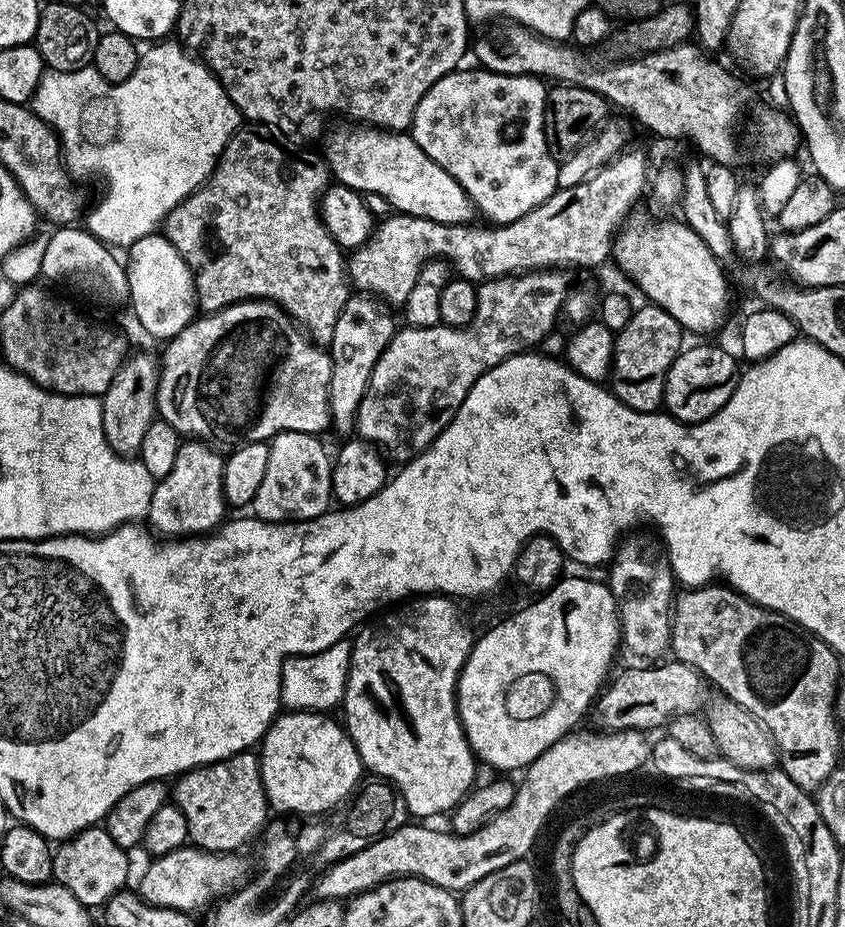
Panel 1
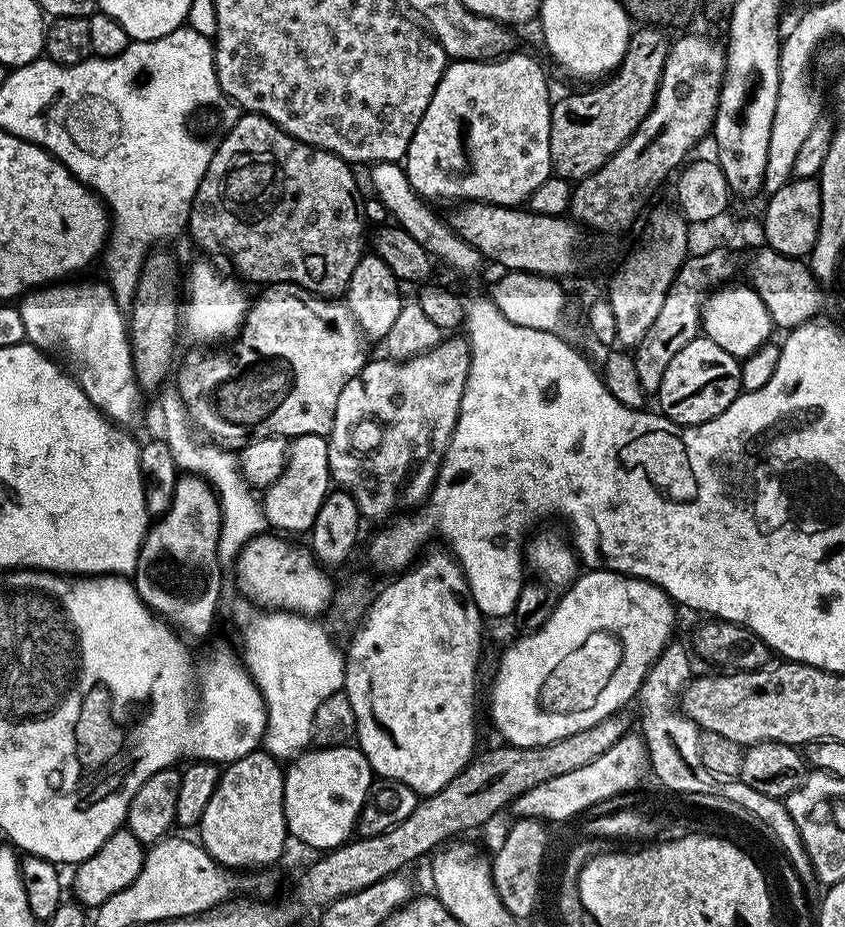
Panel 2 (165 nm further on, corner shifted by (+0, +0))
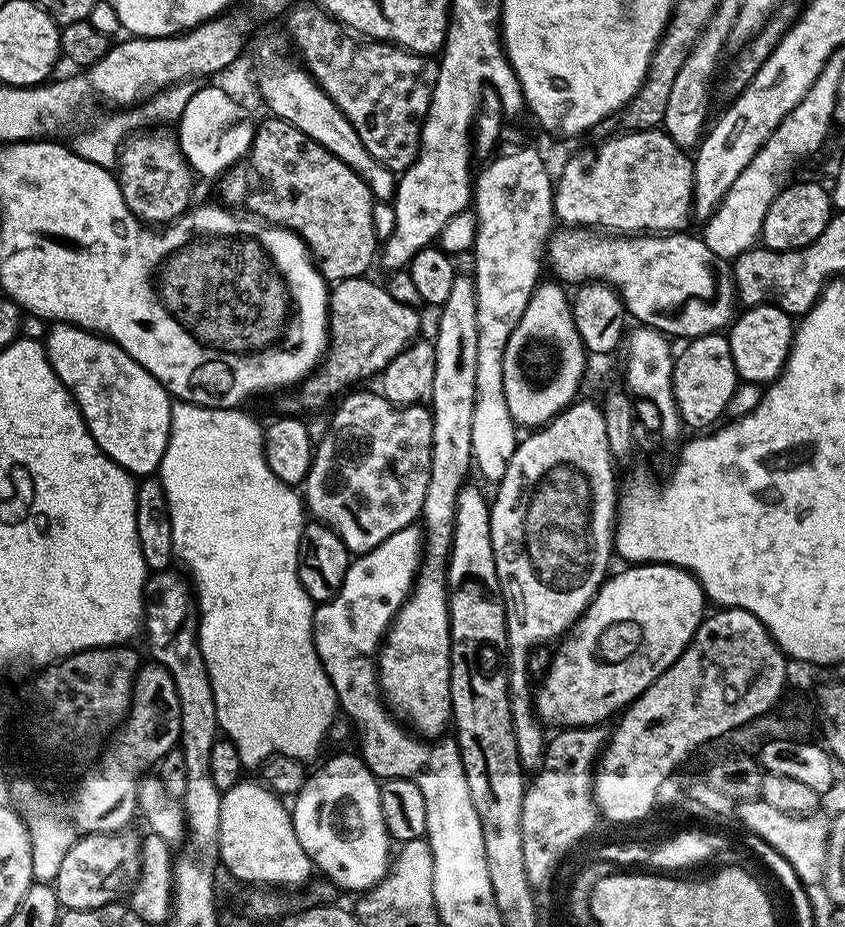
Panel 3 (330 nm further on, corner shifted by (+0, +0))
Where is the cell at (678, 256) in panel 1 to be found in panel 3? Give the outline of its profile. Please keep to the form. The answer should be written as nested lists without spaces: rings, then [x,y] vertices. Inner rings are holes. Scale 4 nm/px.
[[[758,304],[745,307],[743,310],[744,313],[741,311],[733,319],[727,333],[736,374],[741,381],[767,386],[775,381],[788,360],[794,335],[794,320],[774,304]]]

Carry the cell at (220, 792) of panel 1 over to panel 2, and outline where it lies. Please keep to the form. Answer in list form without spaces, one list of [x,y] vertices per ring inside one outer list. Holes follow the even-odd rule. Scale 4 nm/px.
[[[257,750],[232,761],[221,771],[220,781],[210,794],[206,814],[198,825],[199,843],[216,859],[216,863],[228,870],[264,870],[284,852],[284,843],[289,843],[288,823],[284,813],[284,768],[281,761],[270,753]]]

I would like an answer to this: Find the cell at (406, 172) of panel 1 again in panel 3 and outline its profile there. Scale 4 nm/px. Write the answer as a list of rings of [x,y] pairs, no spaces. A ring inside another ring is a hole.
[[[564,226],[559,230],[551,233],[546,244],[546,264],[552,267],[553,274],[571,286],[585,282],[609,284],[620,293],[627,315],[631,319],[633,316],[641,325],[651,326],[672,338],[710,336],[731,325],[738,305],[733,265],[714,255],[699,235],[601,234],[583,226]]]

